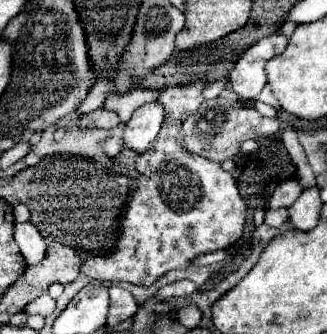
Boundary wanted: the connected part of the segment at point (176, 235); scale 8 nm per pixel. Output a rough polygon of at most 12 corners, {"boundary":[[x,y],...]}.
{"boundary":[[207,82],[161,90],[165,122],[135,160],[121,238],[85,260],[151,286],[241,238],[221,164],[181,148]]}

